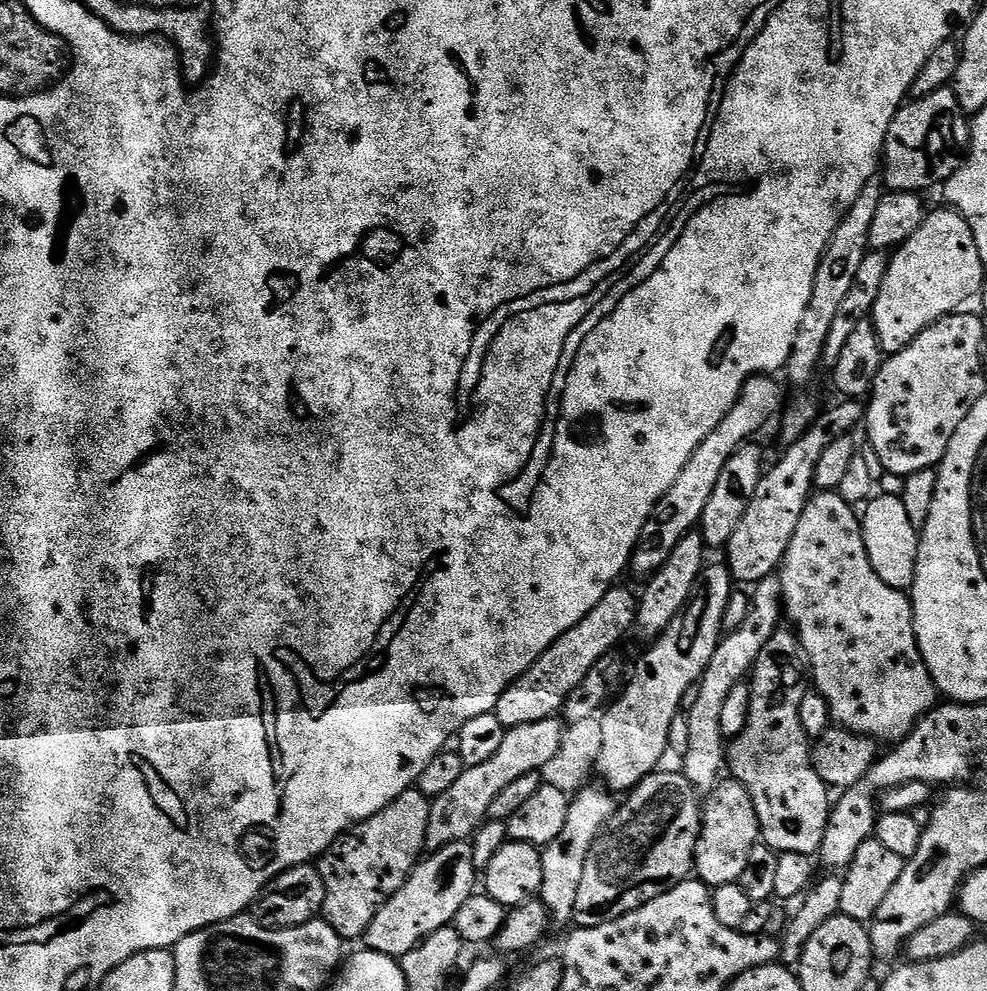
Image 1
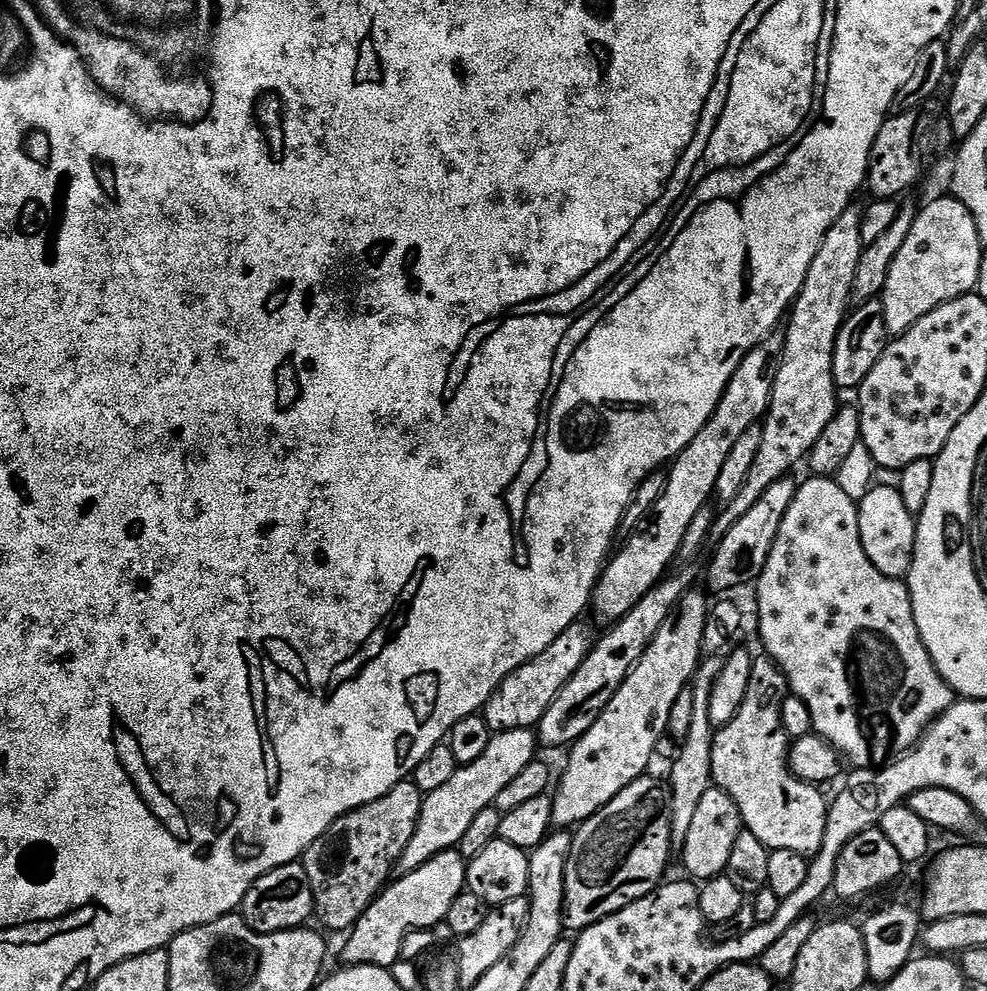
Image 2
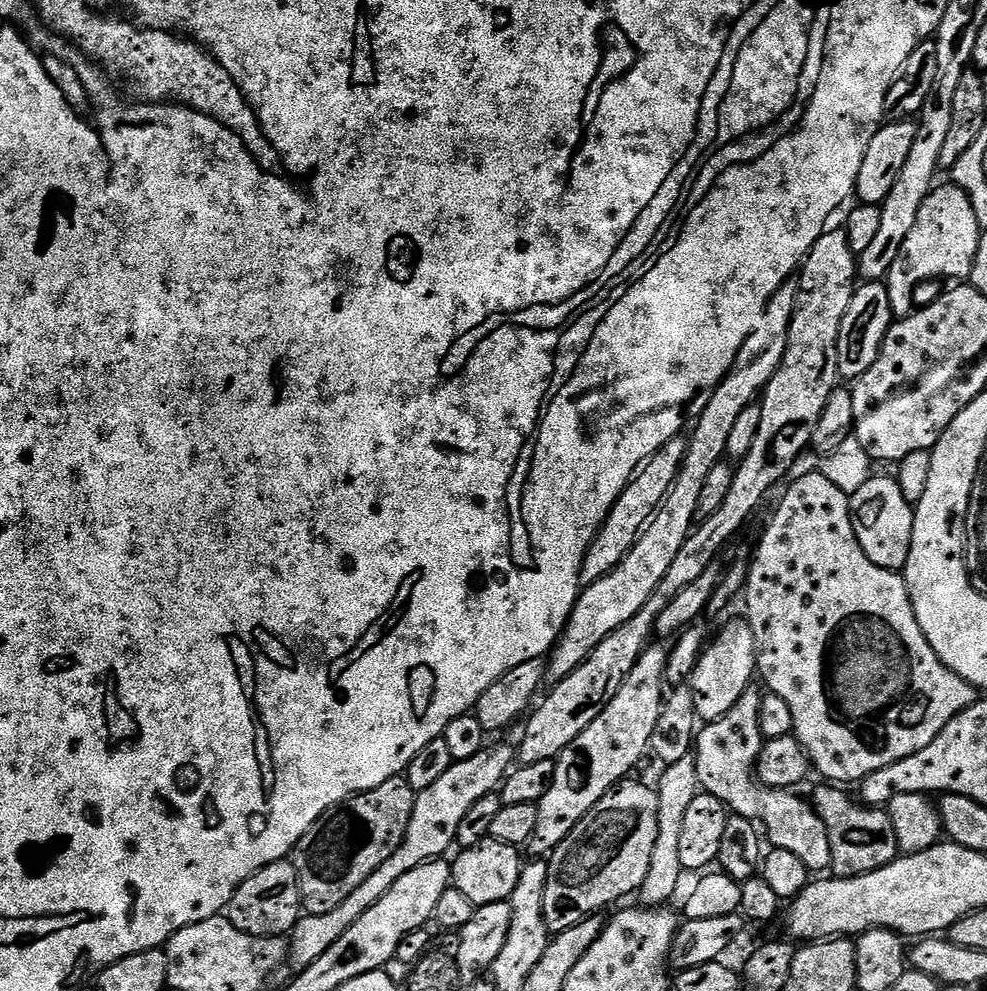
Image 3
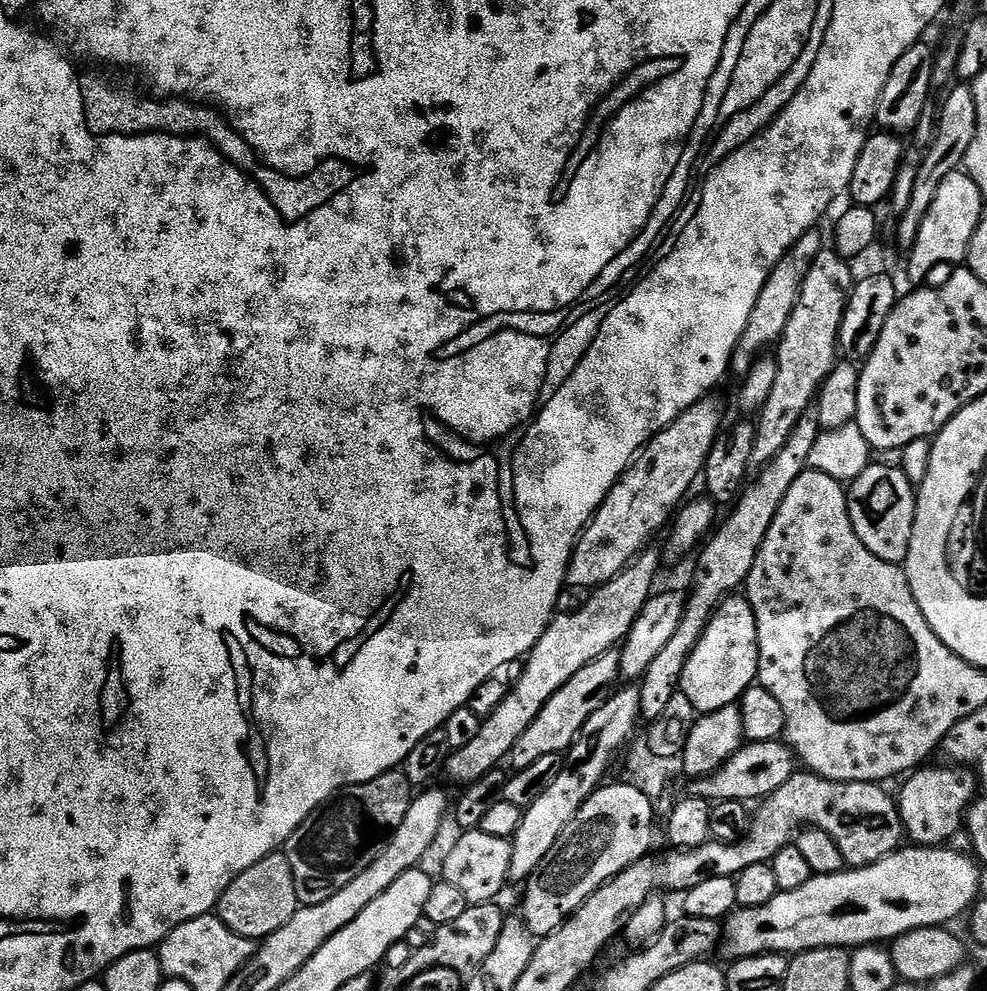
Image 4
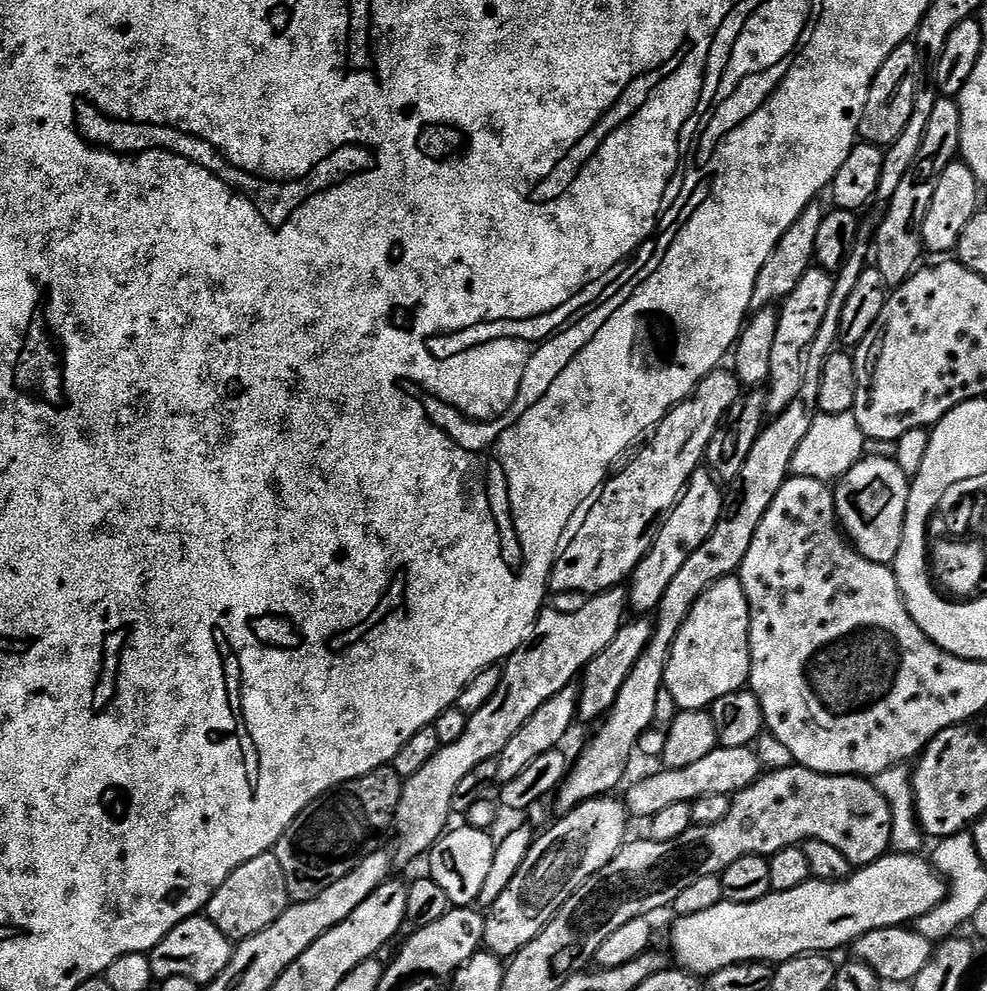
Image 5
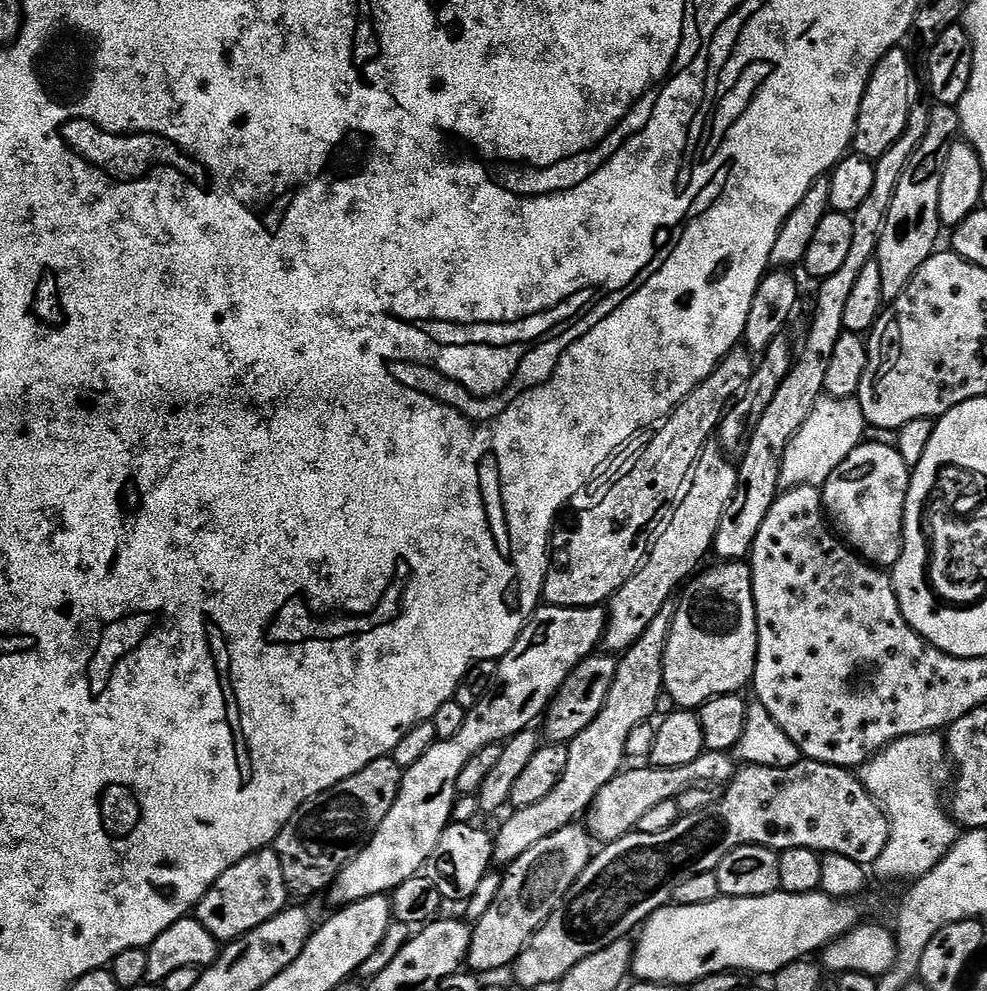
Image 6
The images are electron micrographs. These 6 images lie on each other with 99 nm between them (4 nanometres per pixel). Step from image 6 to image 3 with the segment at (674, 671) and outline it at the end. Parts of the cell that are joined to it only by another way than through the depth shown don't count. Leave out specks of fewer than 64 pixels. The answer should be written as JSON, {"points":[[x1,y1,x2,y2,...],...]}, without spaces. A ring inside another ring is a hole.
{"points":[[747,619,730,621,717,634,716,641,713,644,711,641,701,652,700,660,692,672,690,685,697,717,704,722,722,718,722,714,726,714,734,706,734,702,742,698,757,672,754,630,748,625]]}

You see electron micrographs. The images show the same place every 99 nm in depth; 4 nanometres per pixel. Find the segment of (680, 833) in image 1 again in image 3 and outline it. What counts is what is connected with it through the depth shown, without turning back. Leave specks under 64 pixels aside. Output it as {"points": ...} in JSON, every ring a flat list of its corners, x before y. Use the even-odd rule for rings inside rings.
{"points":[[633,778,625,779,623,782,616,785,612,791,600,799,591,810,584,815,579,822,574,826,574,830,570,830,570,834,566,834,566,838,558,845,547,861,548,866,548,881,546,882,546,890,544,891,544,921,548,927,549,933,555,934,570,930,578,922,588,919,590,916,603,913,603,908,608,908,611,904,619,902,623,896,639,893,642,882,646,882,646,874,650,870,650,858,654,858,654,842,658,842,658,794,653,785,639,784]]}

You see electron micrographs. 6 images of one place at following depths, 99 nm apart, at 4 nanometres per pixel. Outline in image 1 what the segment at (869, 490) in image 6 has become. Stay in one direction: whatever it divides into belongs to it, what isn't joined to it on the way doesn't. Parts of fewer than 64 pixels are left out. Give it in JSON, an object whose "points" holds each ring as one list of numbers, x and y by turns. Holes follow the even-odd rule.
{"points":[[876,494,867,501,864,510,862,527,870,566,874,566,878,578,882,578,882,582,886,582,886,586,901,590,911,589,916,577,916,559,920,549,920,537,918,529,910,522,910,514,906,514,903,499,899,495,879,496]]}

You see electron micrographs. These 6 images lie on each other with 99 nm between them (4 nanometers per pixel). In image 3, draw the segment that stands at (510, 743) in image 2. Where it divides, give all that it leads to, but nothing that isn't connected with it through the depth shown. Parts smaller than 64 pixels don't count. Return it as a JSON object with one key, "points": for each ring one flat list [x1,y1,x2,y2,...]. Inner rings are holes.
{"points":[[500,744,497,748,488,746,483,752,474,754,474,758,453,762,450,770,446,770,446,774,442,774,430,790,416,793,414,814,410,814,410,826,406,826,402,846,398,846,398,850,394,850,394,854,390,854,390,858,386,858,386,862,382,862,382,866,378,866,378,870,374,870,374,874,370,874,370,878,366,878,366,882,362,882,362,886,358,886,358,890,354,890,354,894,338,906,338,910,330,910,330,914,301,915,288,940,287,967,292,967,291,971,296,974,304,972,311,964,318,962,318,958,322,958,322,954,326,954,326,950,330,950,330,946,334,946,334,942,338,942,338,938,342,938,342,934,346,934,346,930,350,930,350,926,354,926,354,922,358,922,358,918,374,906,374,902,386,895,402,874,410,874,410,870,443,857,444,851,456,844,458,826,462,826,462,818,466,818,470,806,474,806,478,798,497,791,513,764,513,745,512,748,508,744]]}

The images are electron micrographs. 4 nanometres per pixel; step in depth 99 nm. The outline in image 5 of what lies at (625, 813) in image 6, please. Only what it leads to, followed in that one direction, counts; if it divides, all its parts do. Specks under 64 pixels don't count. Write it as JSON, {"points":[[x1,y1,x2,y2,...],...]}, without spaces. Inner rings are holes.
{"points":[[718,746,706,754,706,758,701,758,699,762,693,762,691,766,685,768,664,768,659,770,653,776,648,776,645,780,640,780,626,795,626,807,633,817,645,816,651,818,658,814,658,810,666,810,666,806,675,804,691,804,694,800,701,800,707,796,730,796,746,790,755,783,762,775,762,761,755,747,746,748,725,748]]}

